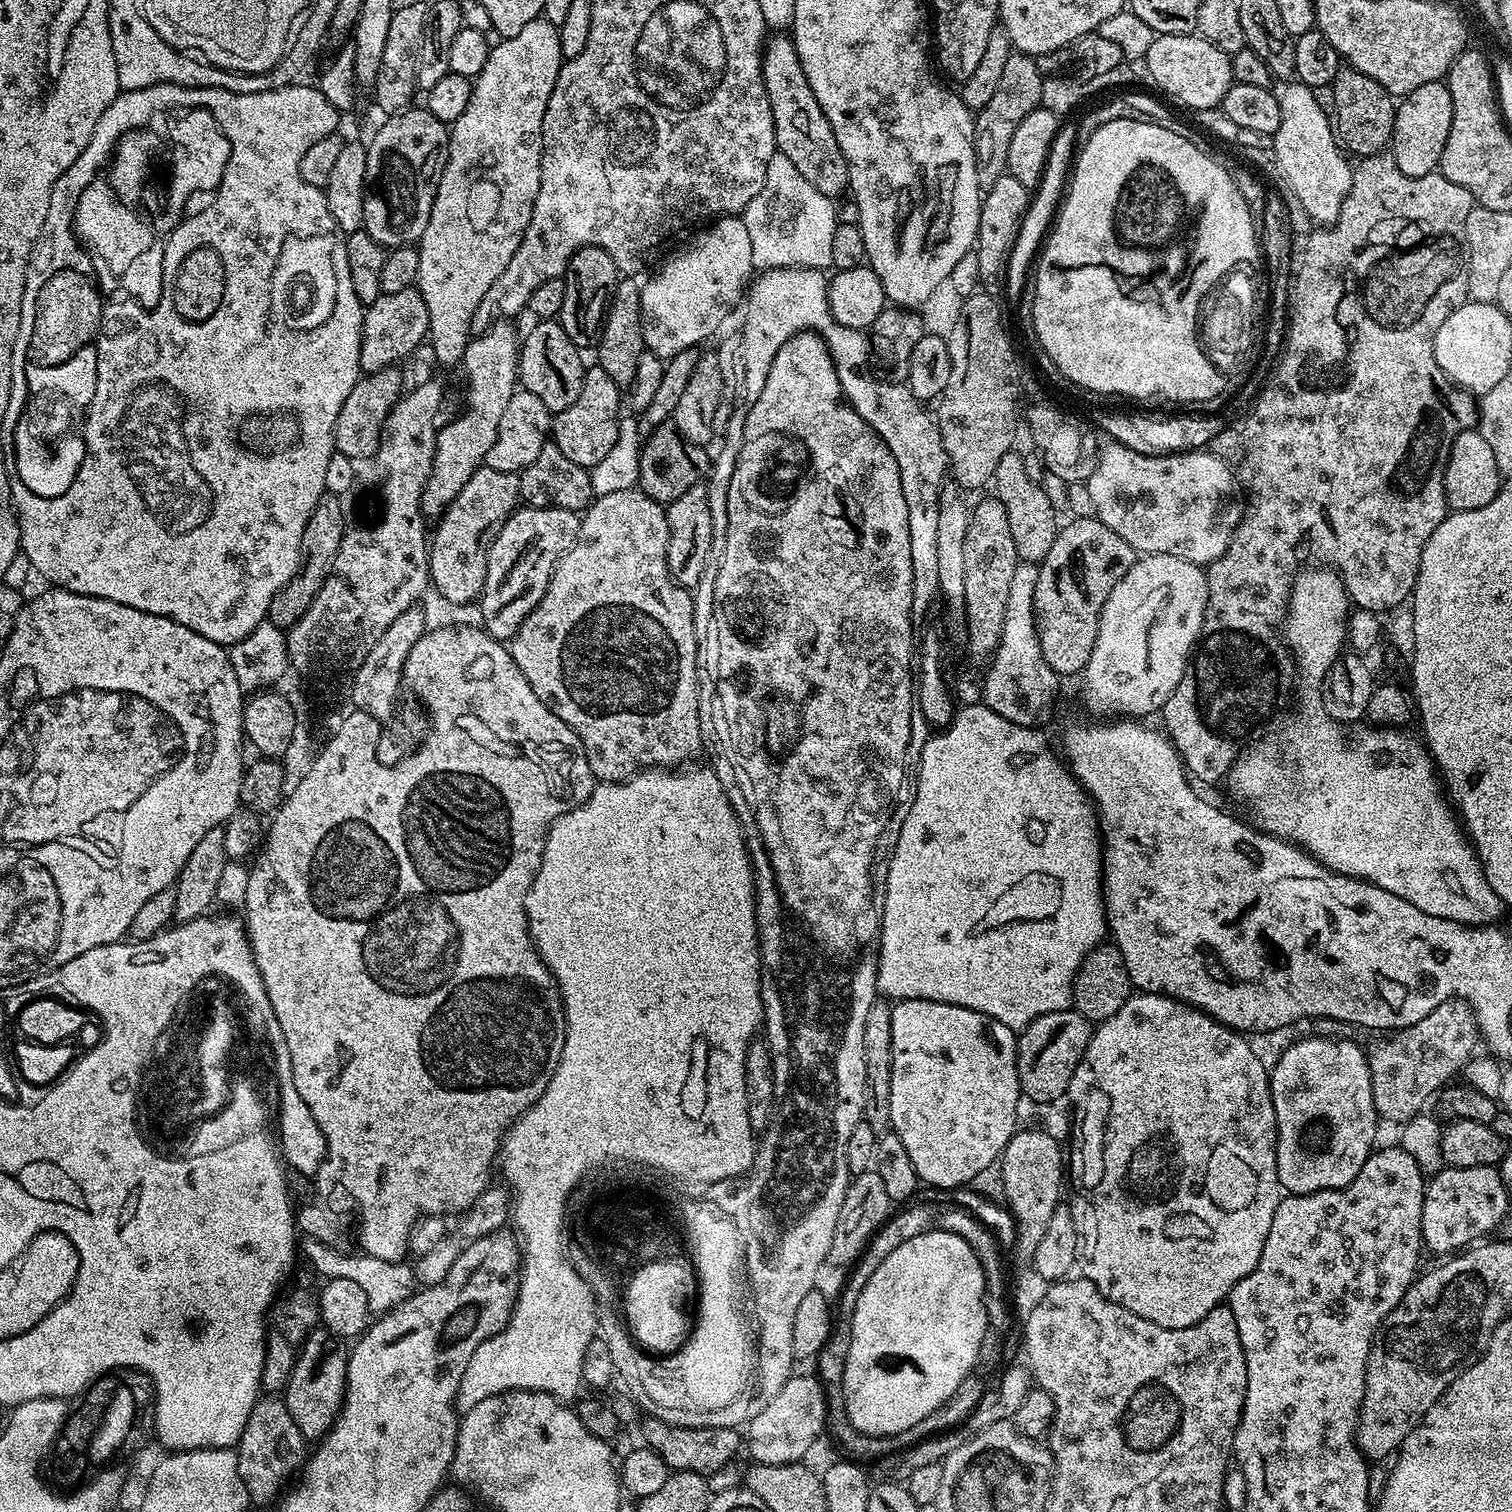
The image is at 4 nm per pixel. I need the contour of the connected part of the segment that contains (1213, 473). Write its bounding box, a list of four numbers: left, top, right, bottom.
[1087,442,1234,566]

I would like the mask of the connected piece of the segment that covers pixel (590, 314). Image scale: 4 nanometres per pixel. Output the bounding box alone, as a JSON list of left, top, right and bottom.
[558,246,618,349]

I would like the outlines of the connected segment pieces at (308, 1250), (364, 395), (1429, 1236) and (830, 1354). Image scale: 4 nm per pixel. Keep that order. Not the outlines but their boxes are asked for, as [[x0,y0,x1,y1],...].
[[300,1237,416,1315],[334,366,406,462],[1420,1166,1510,1254],[814,1326,985,1462]]

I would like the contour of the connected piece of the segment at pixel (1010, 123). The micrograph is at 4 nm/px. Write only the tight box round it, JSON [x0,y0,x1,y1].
[972,51,1044,190]

